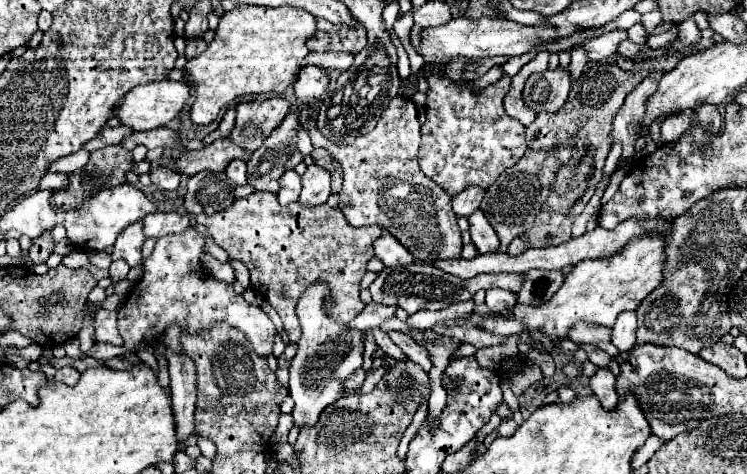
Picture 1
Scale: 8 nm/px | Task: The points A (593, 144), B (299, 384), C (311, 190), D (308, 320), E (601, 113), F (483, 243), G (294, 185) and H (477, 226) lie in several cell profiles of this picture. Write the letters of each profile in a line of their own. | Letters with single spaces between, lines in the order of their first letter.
A E
B D
C
F H
G

